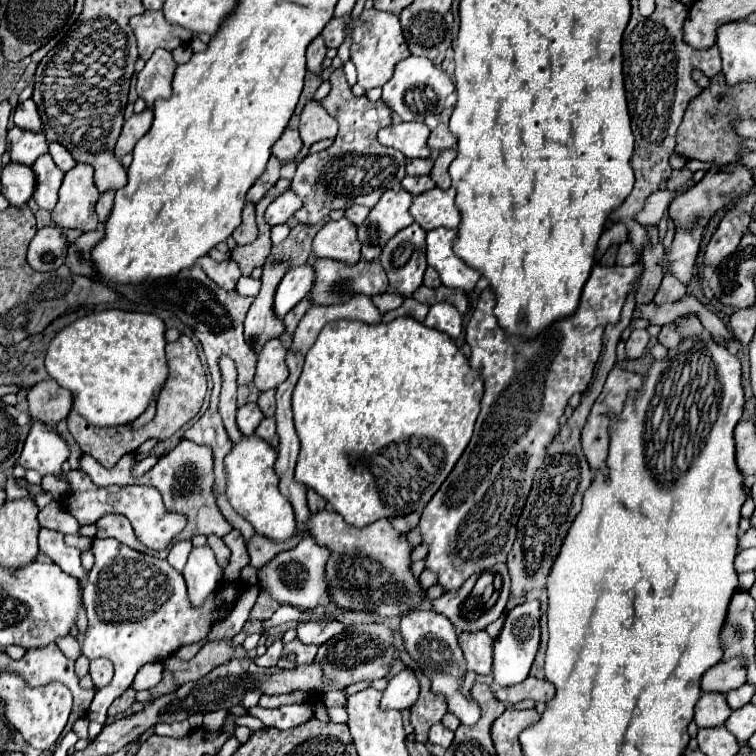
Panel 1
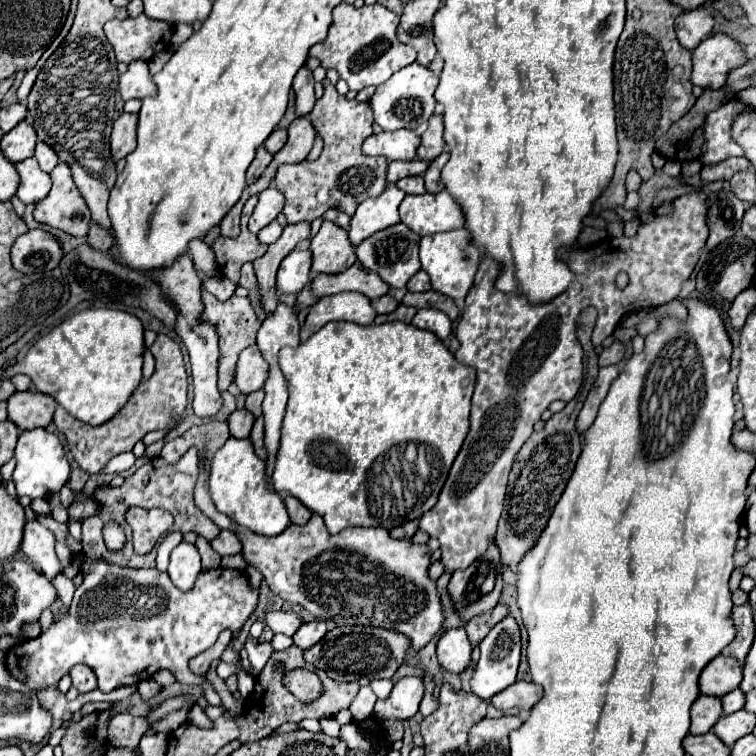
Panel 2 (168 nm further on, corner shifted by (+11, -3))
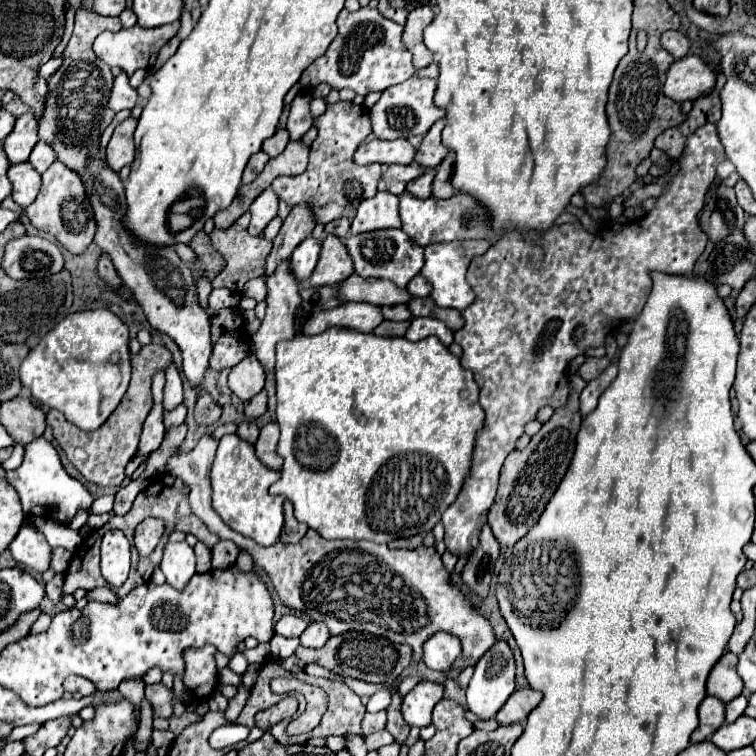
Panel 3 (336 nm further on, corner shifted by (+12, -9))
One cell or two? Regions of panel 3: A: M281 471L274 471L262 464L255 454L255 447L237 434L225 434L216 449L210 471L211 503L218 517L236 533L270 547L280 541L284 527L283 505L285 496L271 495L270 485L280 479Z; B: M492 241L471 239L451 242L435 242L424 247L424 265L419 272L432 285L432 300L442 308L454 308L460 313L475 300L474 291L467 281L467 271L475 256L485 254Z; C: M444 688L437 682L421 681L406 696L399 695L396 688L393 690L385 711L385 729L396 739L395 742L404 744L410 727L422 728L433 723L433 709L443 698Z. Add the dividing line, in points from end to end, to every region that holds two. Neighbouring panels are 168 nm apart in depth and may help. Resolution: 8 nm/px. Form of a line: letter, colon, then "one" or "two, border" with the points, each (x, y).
A: one
B: one
C: two, border (403, 696), (400, 703), (400, 713), (410, 726)

